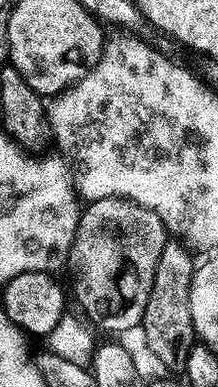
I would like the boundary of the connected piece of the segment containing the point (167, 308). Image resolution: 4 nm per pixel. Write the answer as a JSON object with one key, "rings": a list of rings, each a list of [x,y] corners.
{"rings":[[[169,239],[161,251],[161,259],[157,259],[157,271],[153,271],[153,287],[149,287],[149,303],[145,303],[143,320],[141,322],[141,334],[147,340],[147,349],[163,365],[182,366],[187,360],[191,346],[196,344],[197,338],[195,328],[191,325],[191,284],[193,275],[197,268],[197,261],[194,261],[192,250],[182,240]]]}

